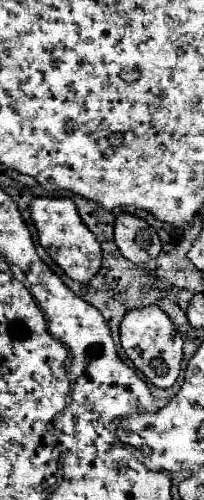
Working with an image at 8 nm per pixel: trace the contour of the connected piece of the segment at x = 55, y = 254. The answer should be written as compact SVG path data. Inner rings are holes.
M35 197L31 201L31 217L39 231L39 243L47 249L51 259L65 271L67 277L79 283L89 283L101 267L101 245L95 235L83 225L75 203L69 197L51 199L51 197Z

